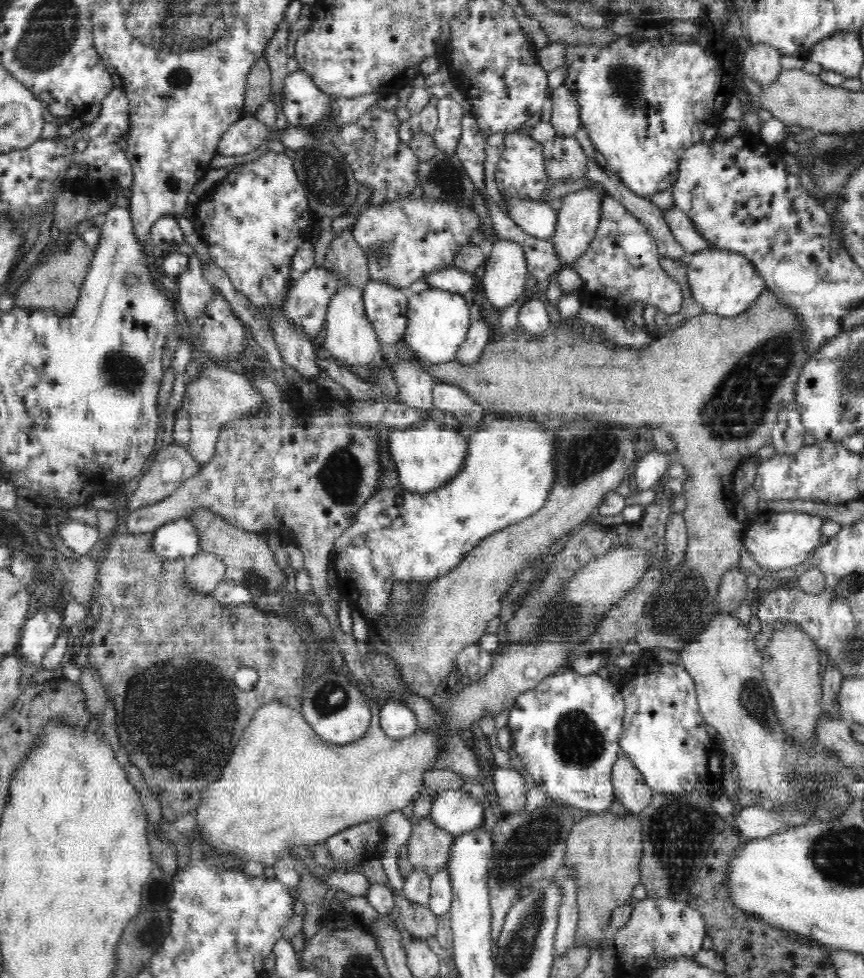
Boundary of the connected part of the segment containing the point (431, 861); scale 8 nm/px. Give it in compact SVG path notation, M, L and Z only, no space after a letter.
M429 814L409 829L412 832L407 842L410 864L430 877L434 876L438 870L447 866L455 836L438 828Z

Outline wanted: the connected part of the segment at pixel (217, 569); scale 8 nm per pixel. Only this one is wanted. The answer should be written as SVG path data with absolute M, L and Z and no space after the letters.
M196 554L188 559L184 576L196 592L212 594L225 578L226 565L215 554Z

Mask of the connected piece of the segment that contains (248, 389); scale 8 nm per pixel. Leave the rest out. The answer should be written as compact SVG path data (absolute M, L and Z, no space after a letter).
M210 361L200 374L185 384L182 408L190 415L190 442L187 449L194 460L204 466L215 453L221 426L234 419L255 415L265 402L260 393L239 370Z

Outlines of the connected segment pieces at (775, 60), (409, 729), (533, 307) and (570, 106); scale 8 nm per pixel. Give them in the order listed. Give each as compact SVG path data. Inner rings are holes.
M750 44L744 51L743 58L740 61L746 77L754 79L760 85L774 83L776 78L782 72L780 65L782 55L769 44Z
M388 700L380 708L380 727L394 741L412 737L416 732L418 719L406 703L399 700Z
M532 294L528 301L522 304L518 314L520 328L530 336L544 333L554 316L547 302L538 297L538 294Z
M563 84L552 89L552 116L549 123L558 136L572 136L580 128L579 104L575 94Z

